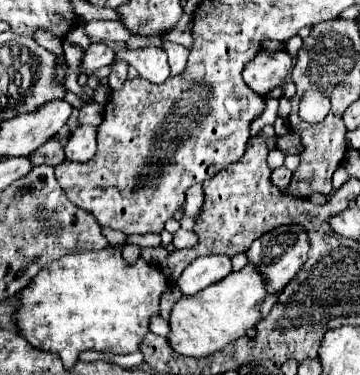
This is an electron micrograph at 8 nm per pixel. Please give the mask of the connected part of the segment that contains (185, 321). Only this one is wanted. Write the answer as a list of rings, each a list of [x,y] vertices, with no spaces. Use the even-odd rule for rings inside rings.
[[[248,262],[242,270],[230,272],[226,278],[222,278],[222,282],[208,286],[190,298],[182,296],[170,314],[172,332],[168,334],[168,340],[172,348],[184,356],[200,358],[214,354],[232,340],[246,336],[246,332],[258,324],[266,296],[266,278],[256,274],[256,266]]]

